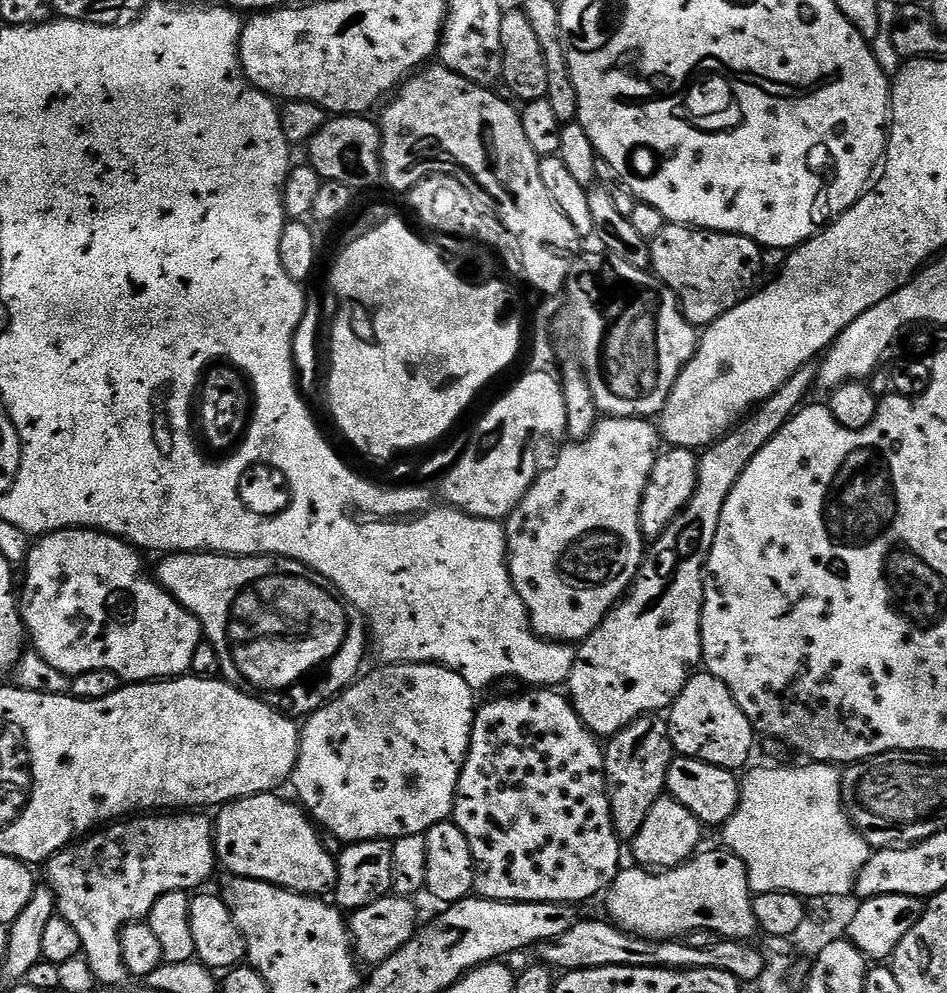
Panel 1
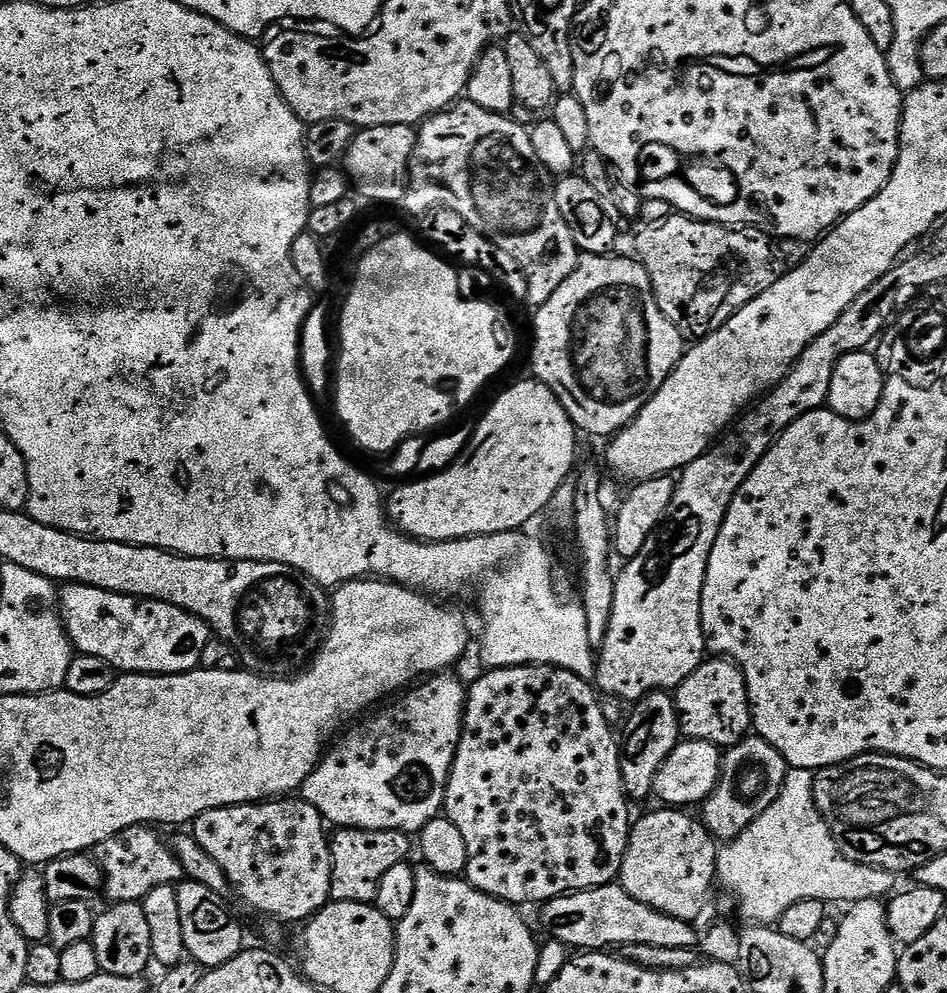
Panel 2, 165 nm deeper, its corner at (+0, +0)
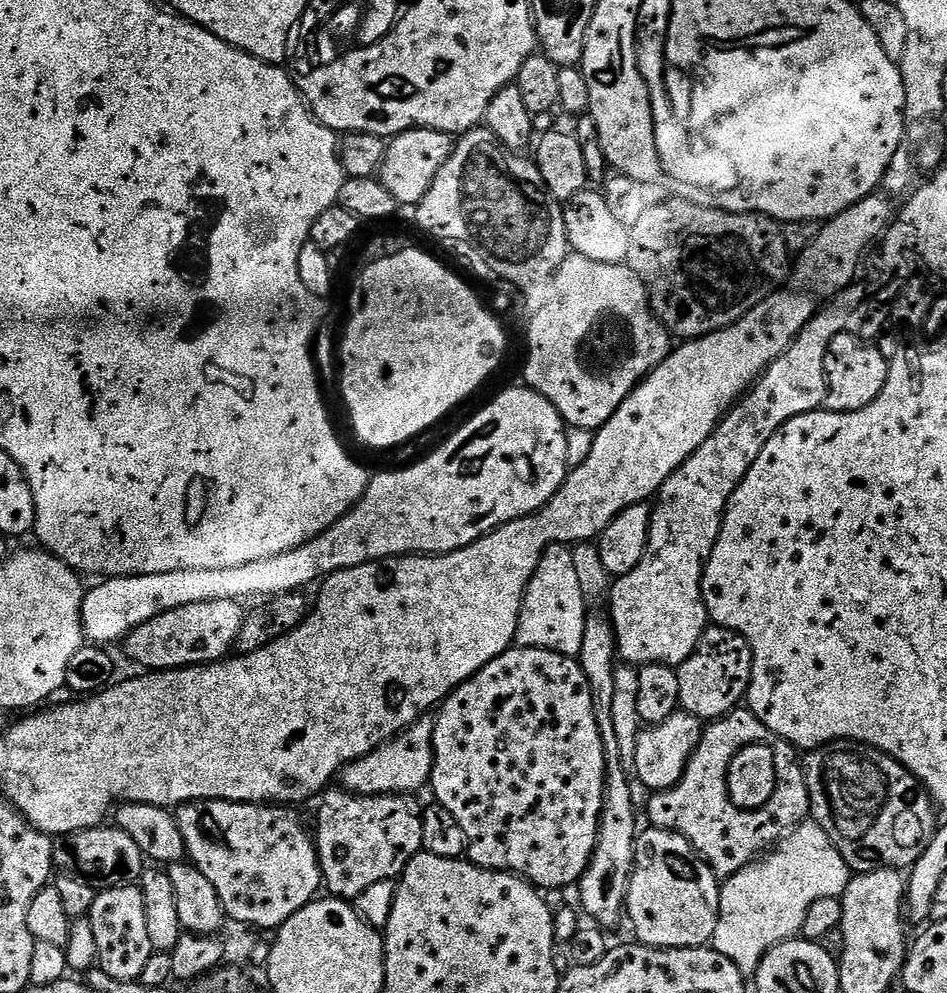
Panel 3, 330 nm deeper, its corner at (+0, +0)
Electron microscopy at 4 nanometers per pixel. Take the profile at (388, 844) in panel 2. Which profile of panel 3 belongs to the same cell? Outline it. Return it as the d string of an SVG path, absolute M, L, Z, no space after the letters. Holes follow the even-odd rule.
M332 786L323 793L322 799L319 801L320 813L316 816L316 832L314 828L314 839L316 842L316 853L320 855L320 874L322 884L325 889L328 888L333 897L349 902L355 902L358 894L362 894L362 890L367 890L368 887L374 886L374 882L382 882L383 880L396 880L403 873L404 867L414 859L419 852L422 851L424 843L422 842L422 804L416 801L415 795L409 794L406 796L356 796L352 792L344 791L343 787Z

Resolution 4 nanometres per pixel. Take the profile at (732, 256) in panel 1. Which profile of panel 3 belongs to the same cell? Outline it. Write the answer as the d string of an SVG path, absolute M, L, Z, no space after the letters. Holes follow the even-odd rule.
M670 198L661 204L645 207L644 213L635 217L634 223L630 228L630 254L626 267L642 282L642 286L648 291L648 301L652 303L653 312L673 337L684 336L680 338L690 341L699 340L701 336L708 336L712 332L721 332L724 328L729 328L731 324L737 324L750 310L754 310L754 306L761 304L767 296L772 295L785 283L786 273L790 268L790 255L786 242L783 241L781 225L775 220L769 220L766 216L757 216L747 212L723 212L717 208L703 208L685 200Z

